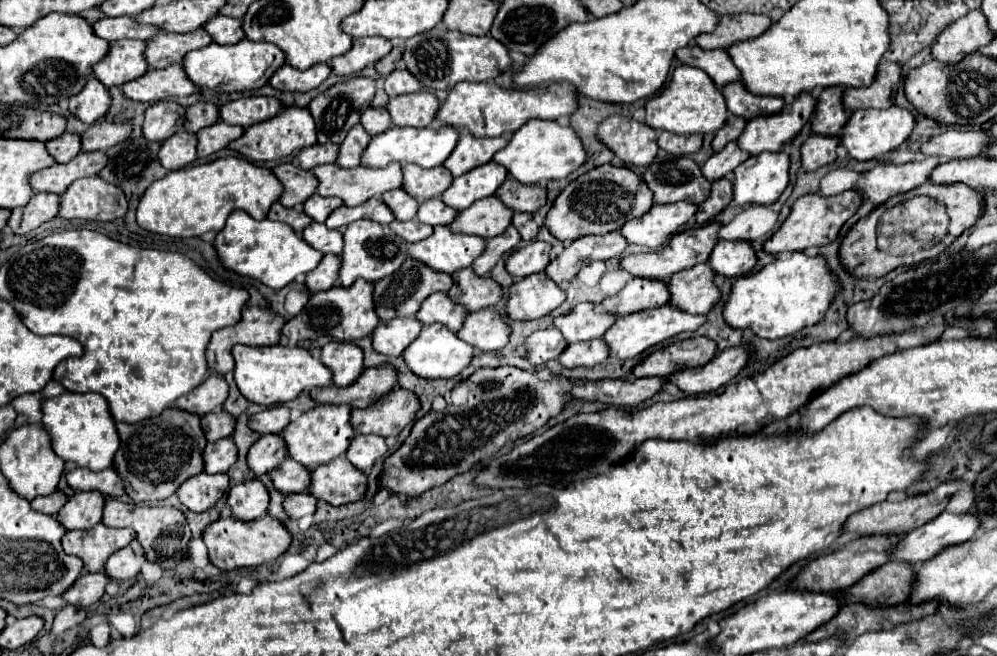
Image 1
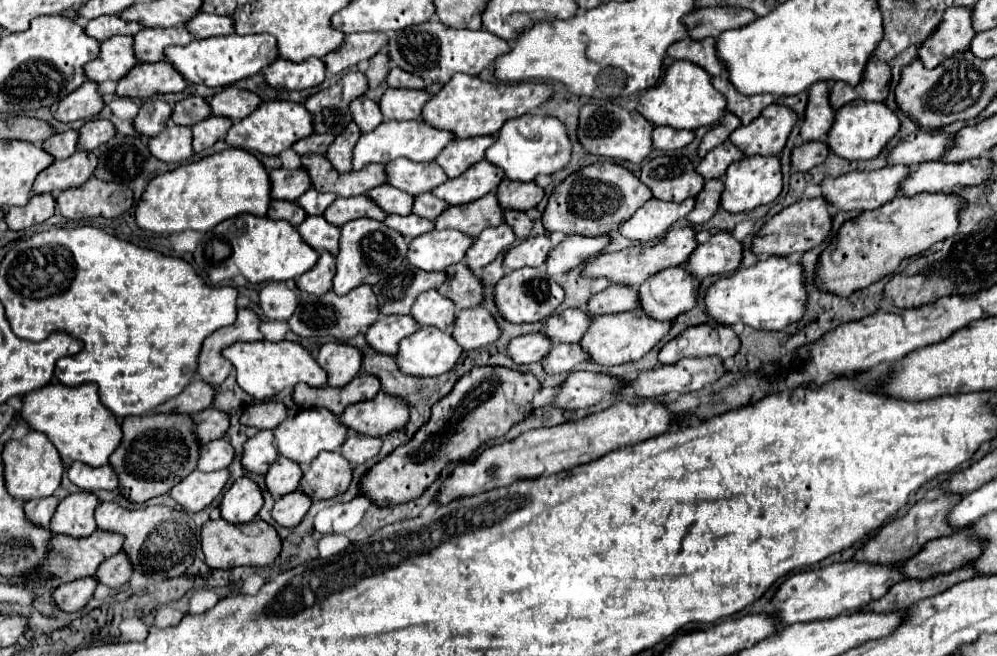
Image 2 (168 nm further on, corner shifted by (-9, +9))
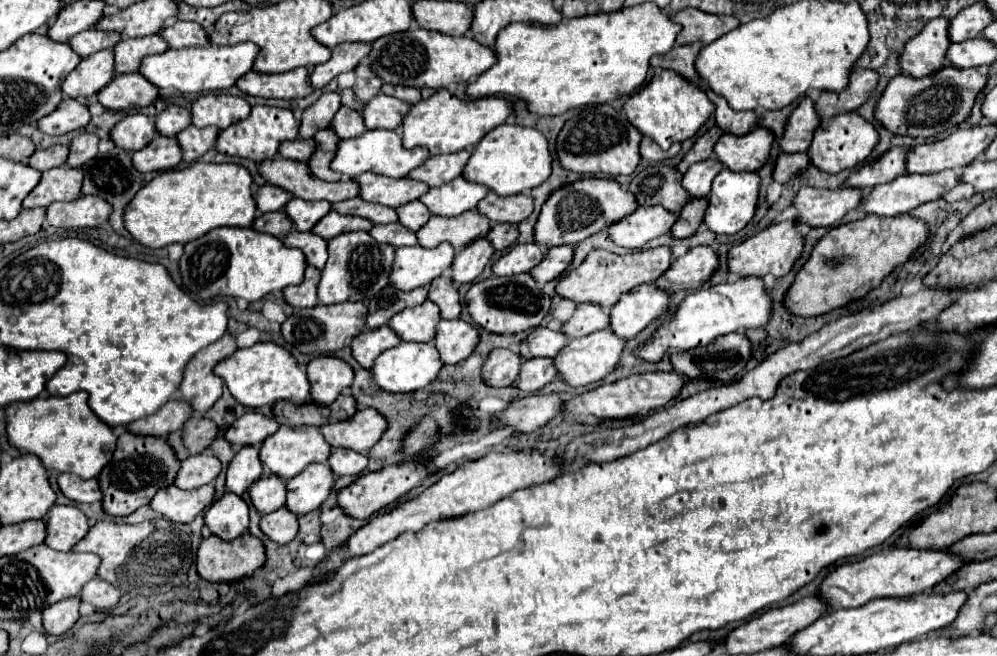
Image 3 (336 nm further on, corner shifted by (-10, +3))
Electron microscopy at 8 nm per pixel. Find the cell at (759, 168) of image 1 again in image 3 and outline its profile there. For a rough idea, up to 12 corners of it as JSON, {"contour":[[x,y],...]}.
{"contour":[[722,169],[704,225],[734,235],[754,217],[758,173]]}

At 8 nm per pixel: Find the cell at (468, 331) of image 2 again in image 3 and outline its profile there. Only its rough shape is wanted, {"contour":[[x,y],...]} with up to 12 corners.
{"contour":[[442,319],[434,337],[440,361],[470,357],[478,329],[462,319]]}

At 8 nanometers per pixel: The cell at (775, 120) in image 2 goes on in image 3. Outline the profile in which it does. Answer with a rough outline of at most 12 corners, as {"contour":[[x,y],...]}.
{"contour":[[756,127],[736,137],[724,133],[716,159],[730,171],[758,171],[772,133]]}

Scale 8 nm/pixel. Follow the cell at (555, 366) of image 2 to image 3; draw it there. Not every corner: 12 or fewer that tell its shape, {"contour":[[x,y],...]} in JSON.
{"contour":[[528,359],[514,387],[540,391],[558,373],[552,359]]}

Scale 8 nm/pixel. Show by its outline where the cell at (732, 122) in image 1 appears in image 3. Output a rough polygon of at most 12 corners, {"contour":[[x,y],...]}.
{"contour":[[710,127],[696,139],[678,163],[684,173],[692,163],[712,157],[714,145],[724,131]]}

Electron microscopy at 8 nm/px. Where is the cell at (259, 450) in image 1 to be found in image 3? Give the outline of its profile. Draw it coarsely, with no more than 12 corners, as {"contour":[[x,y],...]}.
{"contour":[[242,447],[226,469],[226,489],[242,495],[262,475],[256,447]]}

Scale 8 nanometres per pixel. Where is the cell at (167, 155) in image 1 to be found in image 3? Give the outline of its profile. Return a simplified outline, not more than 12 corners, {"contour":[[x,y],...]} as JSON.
{"contour":[[156,135],[132,155],[140,173],[168,171],[182,161],[174,139]]}

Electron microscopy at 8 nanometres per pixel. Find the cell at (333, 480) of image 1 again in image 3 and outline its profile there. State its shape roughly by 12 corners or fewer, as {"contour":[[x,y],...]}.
{"contour":[[326,463],[308,465],[286,483],[286,509],[304,515],[330,495]]}

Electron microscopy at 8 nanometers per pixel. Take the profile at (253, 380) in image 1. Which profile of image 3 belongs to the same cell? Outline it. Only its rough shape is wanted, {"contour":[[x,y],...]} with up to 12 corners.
{"contour":[[276,343],[214,367],[244,407],[306,403],[310,383]]}

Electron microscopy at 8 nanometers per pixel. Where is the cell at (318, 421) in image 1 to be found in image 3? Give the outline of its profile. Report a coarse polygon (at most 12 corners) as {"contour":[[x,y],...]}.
{"contour":[[282,425],[260,445],[262,465],[292,479],[324,463],[330,445],[316,427]]}

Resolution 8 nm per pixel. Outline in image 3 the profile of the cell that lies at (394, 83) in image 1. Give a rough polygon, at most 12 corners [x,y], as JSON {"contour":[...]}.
{"contour":[[384,85],[382,93],[398,97],[410,105],[418,103],[416,87]]}

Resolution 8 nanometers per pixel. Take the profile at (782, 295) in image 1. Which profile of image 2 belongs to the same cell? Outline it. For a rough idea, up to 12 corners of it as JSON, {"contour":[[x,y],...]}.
{"contour":[[767,257],[705,293],[707,319],[781,331],[803,319],[803,265]]}

